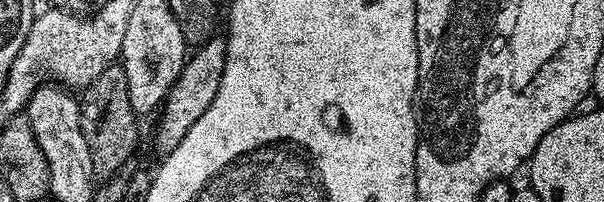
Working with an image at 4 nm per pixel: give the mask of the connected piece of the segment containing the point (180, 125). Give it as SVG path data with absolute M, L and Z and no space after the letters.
M217 33L205 43L199 44L196 51L187 56L184 60L184 68L176 83L168 91L167 98L164 99L162 108L159 110L160 124L156 127L156 147L160 150L161 156L170 154L174 149L178 149L178 141L190 133L194 126L194 121L210 109L210 101L218 94L218 85L222 81L222 69L226 69L226 45L227 38L223 34Z

